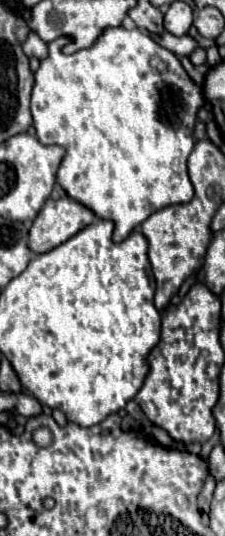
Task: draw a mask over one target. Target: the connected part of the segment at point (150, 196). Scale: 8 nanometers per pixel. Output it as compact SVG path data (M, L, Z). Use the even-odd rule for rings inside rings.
M109 28L91 48L65 54L63 48L69 42L69 36L53 40L49 44L49 54L35 72L35 86L31 92L33 126L39 142L65 148L57 172L57 182L63 190L73 200L89 206L99 218L109 218L115 224L113 240L121 242L153 212L193 198L187 158L195 144L195 114L205 100L201 98L201 88L183 70L179 58L153 42L153 38L139 28ZM153 58L159 58L159 72L149 64Z

